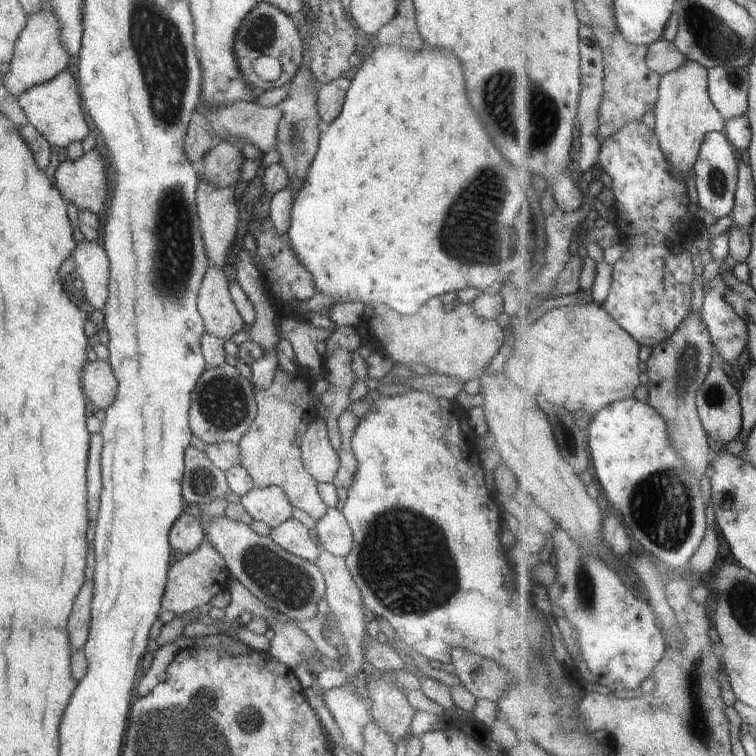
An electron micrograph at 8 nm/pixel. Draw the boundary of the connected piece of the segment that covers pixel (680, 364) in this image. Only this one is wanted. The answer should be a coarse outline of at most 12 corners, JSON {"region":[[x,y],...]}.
{"region":[[693,310],[647,361],[651,403],[688,468],[704,474],[718,449],[696,394],[716,348]]}

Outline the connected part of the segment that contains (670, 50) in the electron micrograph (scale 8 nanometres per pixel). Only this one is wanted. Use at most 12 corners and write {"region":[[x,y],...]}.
{"region":[[666,39],[652,44],[648,66],[661,75],[690,59]]}

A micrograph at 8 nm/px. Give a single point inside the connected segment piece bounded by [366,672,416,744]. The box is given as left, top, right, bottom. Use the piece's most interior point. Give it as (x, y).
(391, 710)

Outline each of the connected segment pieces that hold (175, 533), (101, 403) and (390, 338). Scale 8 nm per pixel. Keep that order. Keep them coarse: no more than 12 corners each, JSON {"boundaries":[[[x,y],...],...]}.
{"boundaries":[[[184,511],[170,530],[170,546],[196,552],[204,540],[199,517]],[[108,361],[89,362],[85,396],[102,410],[116,400]],[[440,297],[365,306],[380,350],[466,384],[498,363],[499,321]]]}

